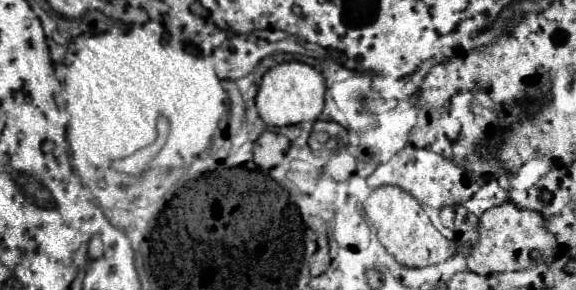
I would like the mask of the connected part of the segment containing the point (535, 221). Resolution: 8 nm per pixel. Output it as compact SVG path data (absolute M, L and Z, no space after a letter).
M513 202L489 208L479 222L479 240L475 246L465 248L469 258L469 270L477 274L497 274L497 272L515 272L531 268L531 250L539 250L543 258L549 258L555 250L555 236L545 228L543 214L535 210L521 210Z

